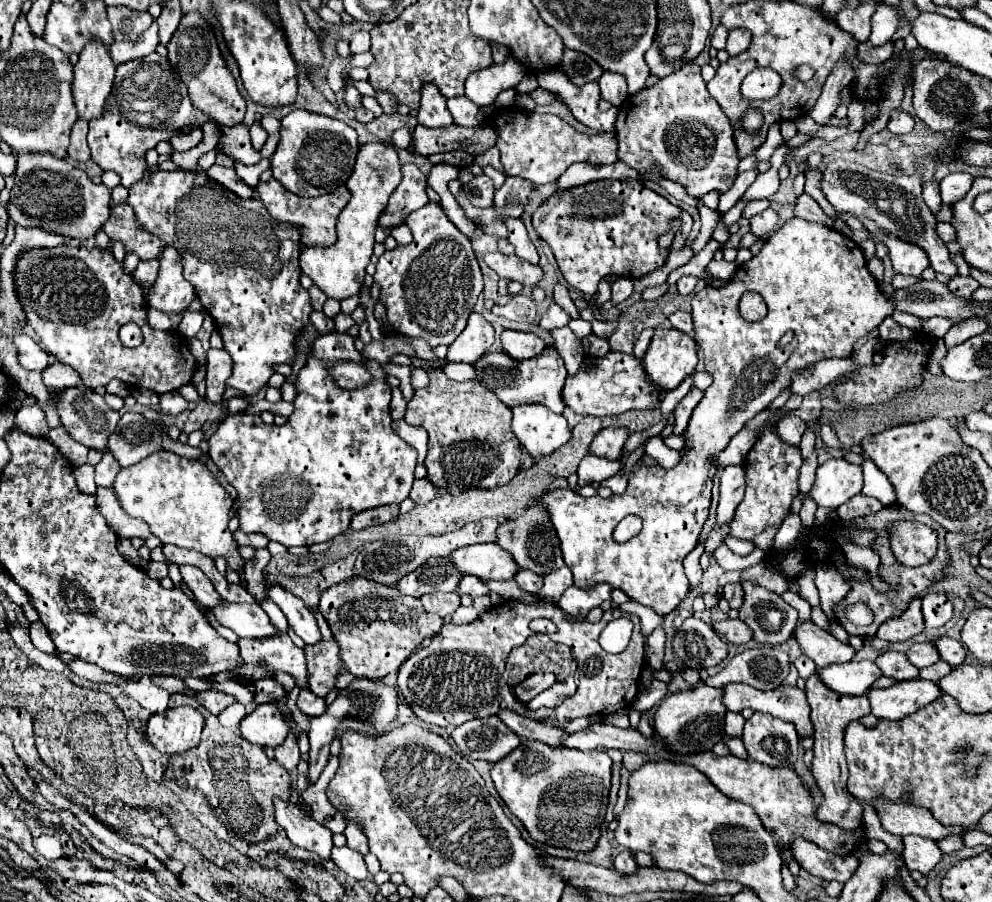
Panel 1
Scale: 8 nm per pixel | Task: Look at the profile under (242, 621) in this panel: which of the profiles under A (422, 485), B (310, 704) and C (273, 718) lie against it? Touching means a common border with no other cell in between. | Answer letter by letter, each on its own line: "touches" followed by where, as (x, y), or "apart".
A: apart
B: apart
C: apart

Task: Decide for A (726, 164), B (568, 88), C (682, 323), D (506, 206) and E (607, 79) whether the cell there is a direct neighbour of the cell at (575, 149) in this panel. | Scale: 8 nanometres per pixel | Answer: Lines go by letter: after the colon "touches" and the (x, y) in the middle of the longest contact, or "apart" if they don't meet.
A: touches (617, 145)
B: touches (605, 131)
C: apart
D: touches (522, 177)
E: apart

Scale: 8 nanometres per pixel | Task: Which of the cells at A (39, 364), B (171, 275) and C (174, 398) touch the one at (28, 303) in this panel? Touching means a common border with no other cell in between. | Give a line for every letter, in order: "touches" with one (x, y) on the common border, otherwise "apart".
A: touches (45, 351)
B: touches (145, 302)
C: touches (168, 391)

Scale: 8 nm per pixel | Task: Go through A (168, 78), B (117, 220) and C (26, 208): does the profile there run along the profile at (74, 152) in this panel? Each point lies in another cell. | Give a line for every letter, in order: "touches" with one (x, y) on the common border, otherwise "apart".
A: touches (87, 142)
B: apart
C: touches (71, 161)

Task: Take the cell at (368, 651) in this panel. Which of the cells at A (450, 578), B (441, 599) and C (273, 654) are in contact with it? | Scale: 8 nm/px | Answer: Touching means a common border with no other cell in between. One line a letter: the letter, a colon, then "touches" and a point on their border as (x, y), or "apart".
A: touches (404, 593)
B: touches (428, 611)
C: apart

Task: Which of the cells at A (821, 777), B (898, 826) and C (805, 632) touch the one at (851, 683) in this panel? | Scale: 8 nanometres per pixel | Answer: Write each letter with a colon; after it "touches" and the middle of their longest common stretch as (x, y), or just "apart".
A: touches (836, 691)
B: apart
C: touches (834, 663)

